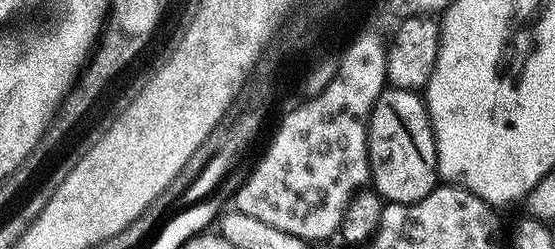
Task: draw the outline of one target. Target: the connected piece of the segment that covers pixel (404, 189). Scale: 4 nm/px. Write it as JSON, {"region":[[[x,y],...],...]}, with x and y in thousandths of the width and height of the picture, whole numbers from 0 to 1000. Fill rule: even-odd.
{"region":[[[692,418],[676,422],[667,454],[663,498],[667,538],[667,667],[670,675],[670,743],[690,811],[714,819],[742,819],[764,799],[791,739],[789,683],[782,679],[757,622],[755,594],[744,570],[742,542],[721,486],[719,462],[706,430]],[[753,727],[760,727],[760,759],[753,759]]]}

